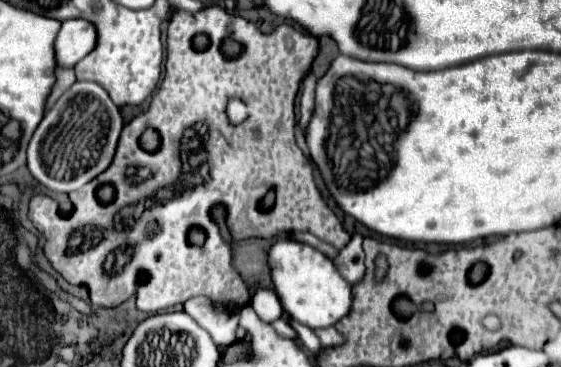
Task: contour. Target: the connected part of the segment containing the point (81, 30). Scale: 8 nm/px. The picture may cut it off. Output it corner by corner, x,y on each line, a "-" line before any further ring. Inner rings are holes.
65,20
55,38
55,60
61,68
71,68
95,46
95,26
87,20

